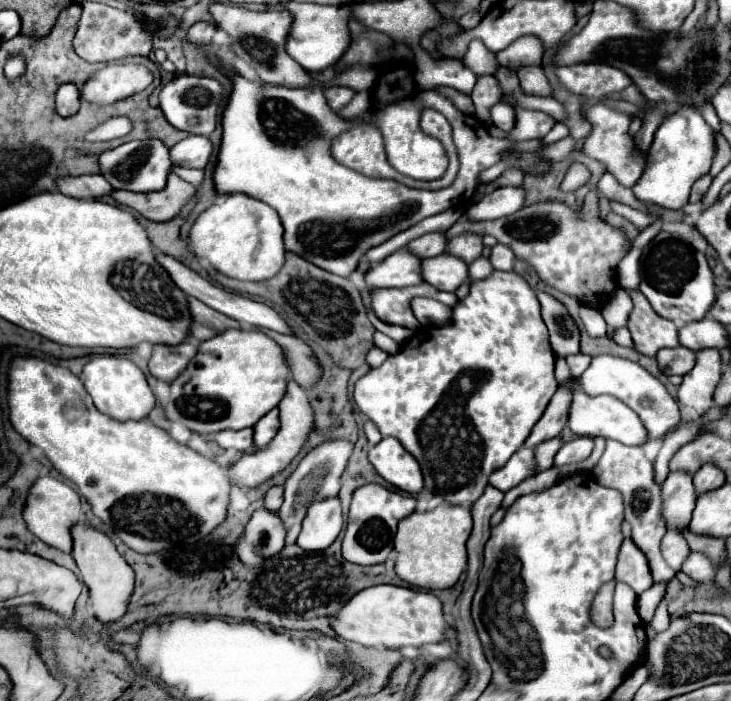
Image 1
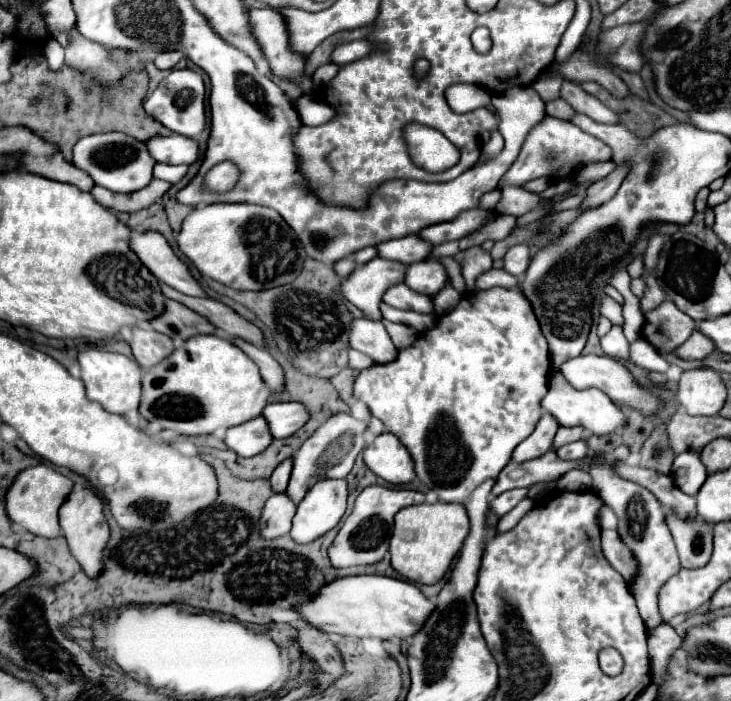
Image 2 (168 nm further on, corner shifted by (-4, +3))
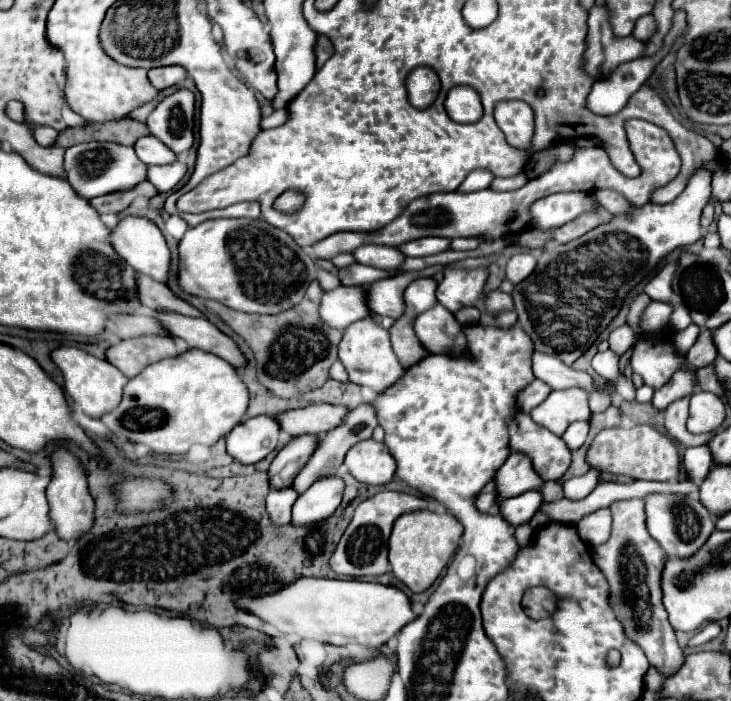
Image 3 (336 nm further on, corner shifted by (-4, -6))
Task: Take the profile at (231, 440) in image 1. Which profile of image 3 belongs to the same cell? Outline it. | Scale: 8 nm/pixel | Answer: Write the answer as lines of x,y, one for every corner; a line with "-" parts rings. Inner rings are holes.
256,415
242,421
226,435
228,453
240,463
256,463
278,445
280,425
270,415

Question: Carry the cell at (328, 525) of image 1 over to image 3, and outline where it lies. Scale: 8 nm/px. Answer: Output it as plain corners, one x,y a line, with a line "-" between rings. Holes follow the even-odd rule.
328,475
324,479
318,479
316,483
312,483
312,487
308,487
308,491
304,491
296,499
292,507
292,523
310,525
324,521
340,505
342,493
344,481
340,477

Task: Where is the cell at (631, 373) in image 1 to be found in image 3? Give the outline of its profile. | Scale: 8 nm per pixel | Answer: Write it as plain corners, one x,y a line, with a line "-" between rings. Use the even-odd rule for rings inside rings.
540,351
532,353
532,373
536,379
544,381
552,389
568,389
568,387
582,387
586,391
592,391
592,377
584,371
576,371
568,365
564,365
554,355
544,355

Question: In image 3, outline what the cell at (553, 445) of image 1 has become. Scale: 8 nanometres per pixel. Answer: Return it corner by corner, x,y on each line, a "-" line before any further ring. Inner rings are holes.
576,421
572,423
566,433
562,435
562,439
566,441
568,449
578,449
584,445
586,441
586,435
588,435
588,429
590,429
590,421

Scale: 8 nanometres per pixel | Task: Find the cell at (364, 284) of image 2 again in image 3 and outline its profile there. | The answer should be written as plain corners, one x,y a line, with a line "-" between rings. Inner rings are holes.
338,287
324,291
320,299
320,319
338,331
344,331
356,319
364,319
366,315
368,307
364,303
362,287

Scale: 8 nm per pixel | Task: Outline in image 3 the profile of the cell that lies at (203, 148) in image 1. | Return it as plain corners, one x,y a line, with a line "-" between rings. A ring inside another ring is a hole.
146,135
146,137
140,137
136,143
134,143
134,149
136,149
136,155
146,163
146,165
168,165
168,163
174,163
176,161
176,155
164,147
164,143
160,143
156,137
152,135

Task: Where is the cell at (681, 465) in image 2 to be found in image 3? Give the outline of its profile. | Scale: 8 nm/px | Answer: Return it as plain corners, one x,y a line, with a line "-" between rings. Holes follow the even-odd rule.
698,445
698,447
688,447
684,453
684,469
690,475
690,479
702,479
708,475
712,469
712,453
708,445

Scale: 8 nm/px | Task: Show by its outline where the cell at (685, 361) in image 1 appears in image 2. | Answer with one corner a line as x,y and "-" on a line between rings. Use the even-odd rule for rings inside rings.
696,330
688,338
688,342
684,342
684,346
678,346
676,350
672,350
672,354
682,360
704,360
712,350
714,350
712,340
708,340
704,334
700,334

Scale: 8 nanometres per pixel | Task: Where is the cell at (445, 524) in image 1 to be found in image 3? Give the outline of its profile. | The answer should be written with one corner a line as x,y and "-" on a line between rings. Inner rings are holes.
410,511
396,519
390,545
388,559
392,573
414,593
426,591
448,565
450,557
458,549
458,537
462,535
462,525
452,513
434,513
434,511

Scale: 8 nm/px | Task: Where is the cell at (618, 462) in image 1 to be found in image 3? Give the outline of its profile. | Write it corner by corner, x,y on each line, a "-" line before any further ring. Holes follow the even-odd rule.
642,499
616,501
610,505
610,511
614,517
612,535
606,543
594,549
592,559
610,585
608,599
624,627
624,633
646,653
650,667
656,667
662,675
670,677
682,667
684,653
678,647
674,629
668,623
668,615
662,607
660,597
660,571
664,569
666,555
660,545
648,535

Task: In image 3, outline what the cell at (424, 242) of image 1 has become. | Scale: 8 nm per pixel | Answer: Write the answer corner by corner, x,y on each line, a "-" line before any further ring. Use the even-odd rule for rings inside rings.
364,245
352,251
350,255
354,257
356,263
372,265
378,269
392,269
404,261
404,255
400,255
396,247
388,247
388,245

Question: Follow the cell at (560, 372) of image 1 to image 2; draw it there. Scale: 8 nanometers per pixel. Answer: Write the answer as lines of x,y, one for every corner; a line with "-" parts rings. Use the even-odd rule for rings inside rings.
554,370
552,374
550,390
542,400
542,408
548,414
552,414
560,426
582,426
592,434
612,434
614,430
626,428
628,424
628,416
602,390
588,388
580,392
568,384
568,380
564,378
564,374
560,374
560,370

